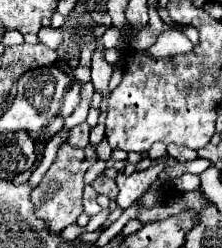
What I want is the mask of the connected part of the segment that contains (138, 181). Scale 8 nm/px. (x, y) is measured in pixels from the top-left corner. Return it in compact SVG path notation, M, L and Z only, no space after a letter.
M159 161L151 165L145 171L135 171L135 173L119 173L117 175L117 185L119 185L119 197L117 197L117 207L125 211L131 207L139 197L143 197L149 187L159 179L161 173L166 167L165 161Z

